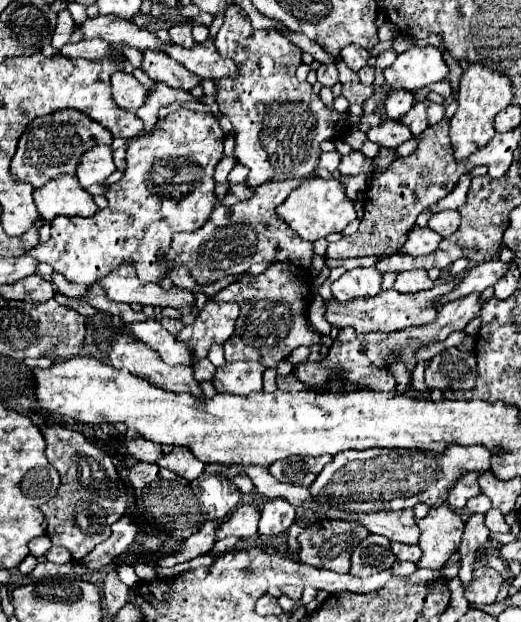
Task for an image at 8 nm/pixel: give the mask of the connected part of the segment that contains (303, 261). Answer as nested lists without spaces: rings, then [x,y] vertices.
[[[300,180],[266,182],[254,190],[254,196],[248,202],[230,208],[218,204],[200,230],[180,232],[172,238],[168,252],[172,266],[188,266],[198,284],[212,284],[226,276],[240,276],[256,262],[290,262],[300,268],[310,268],[314,256],[312,242],[300,240],[276,214],[276,206],[280,206],[292,188],[300,184]]]

